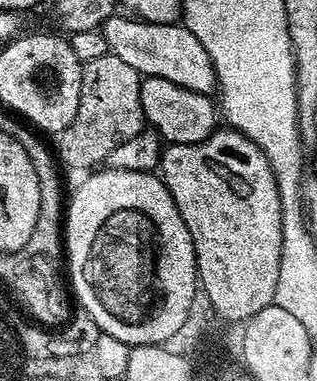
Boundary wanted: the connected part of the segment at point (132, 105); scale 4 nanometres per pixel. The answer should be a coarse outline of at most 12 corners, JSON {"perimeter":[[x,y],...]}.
{"perimeter":[[109,53],[82,64],[56,159],[81,173],[144,130],[143,76]]}

